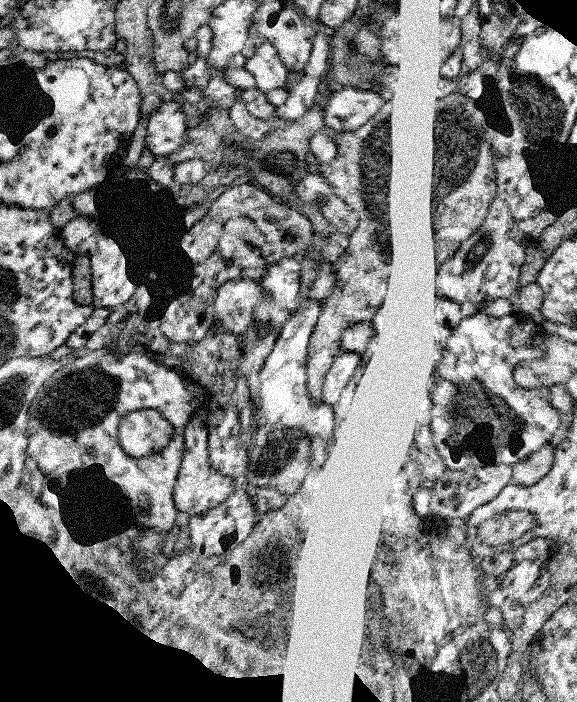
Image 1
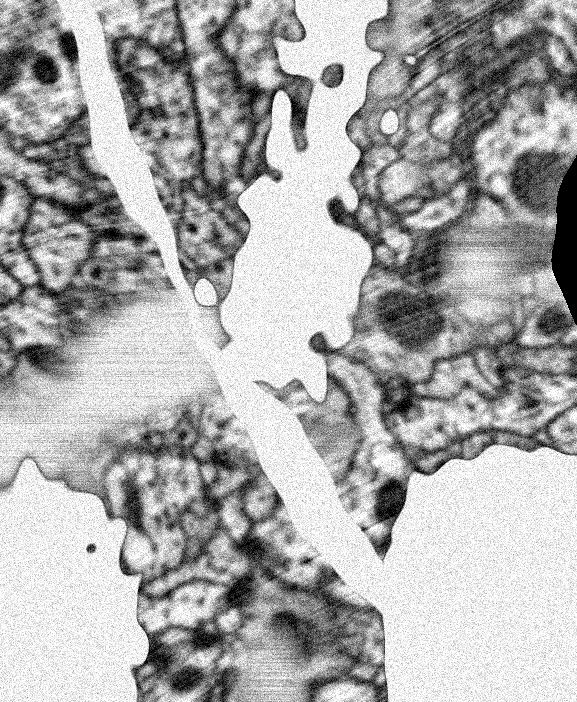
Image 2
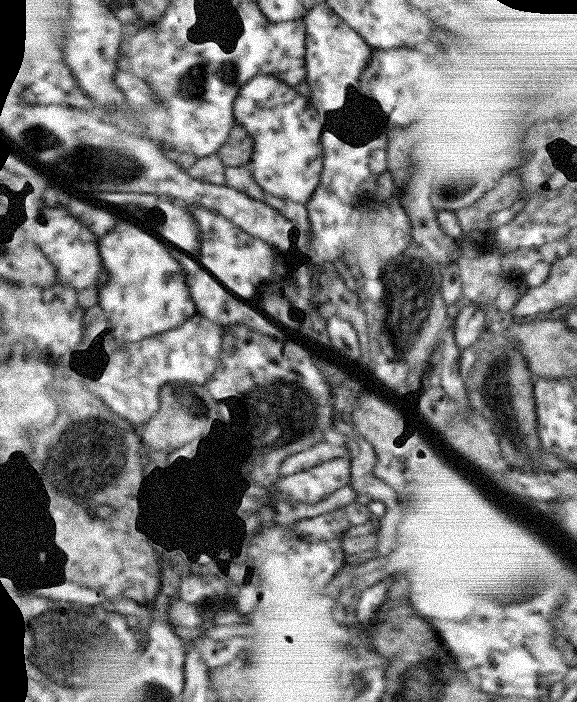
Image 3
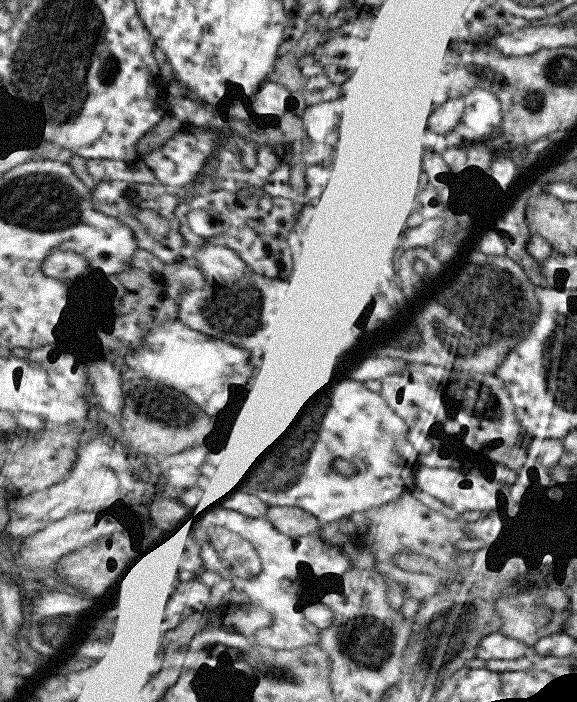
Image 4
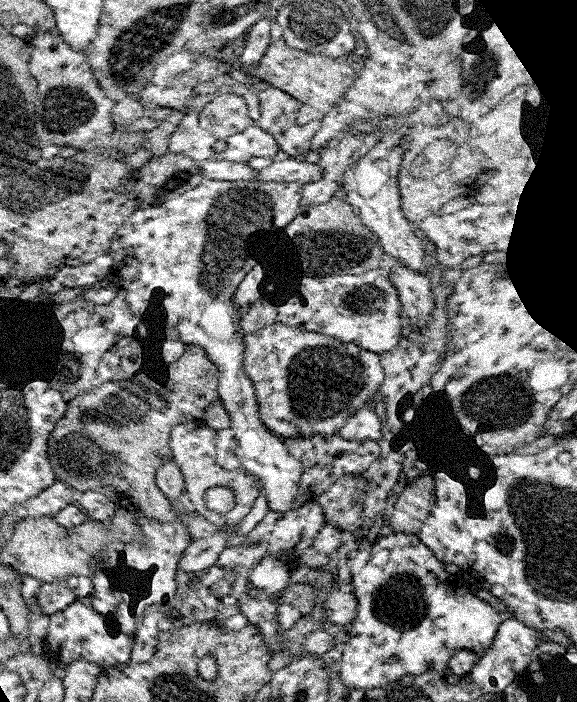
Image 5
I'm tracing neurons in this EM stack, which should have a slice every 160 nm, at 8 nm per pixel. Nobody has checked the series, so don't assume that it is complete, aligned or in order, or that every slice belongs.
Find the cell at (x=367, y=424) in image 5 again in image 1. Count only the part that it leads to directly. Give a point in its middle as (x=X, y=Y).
(x=235, y=305)

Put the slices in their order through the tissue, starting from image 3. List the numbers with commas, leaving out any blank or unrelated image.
3, 2, 1, 4, 5

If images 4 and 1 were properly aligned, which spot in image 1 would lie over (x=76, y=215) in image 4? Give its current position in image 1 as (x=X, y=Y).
(x=110, y=382)

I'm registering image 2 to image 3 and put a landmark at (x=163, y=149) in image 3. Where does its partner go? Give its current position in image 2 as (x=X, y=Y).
(x=6, y=120)

